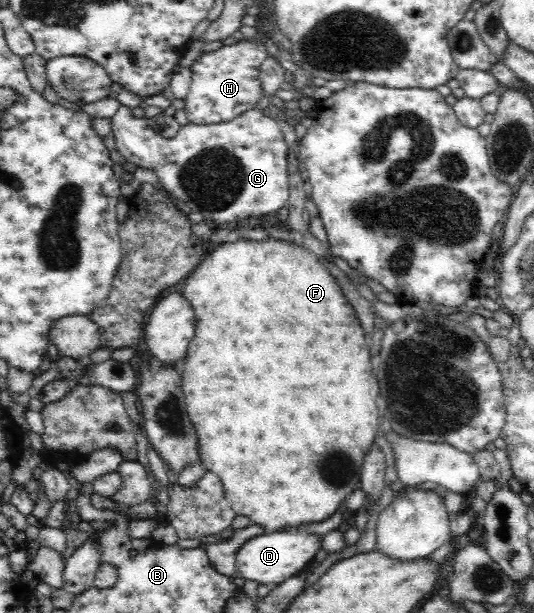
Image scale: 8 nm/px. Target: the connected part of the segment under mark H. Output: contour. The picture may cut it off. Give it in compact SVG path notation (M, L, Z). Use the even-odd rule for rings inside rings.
M243 39L235 45L220 47L213 53L202 54L192 63L192 81L185 101L188 122L194 125L228 123L245 111L256 108L263 96L260 86L260 67L269 56L262 42Z

